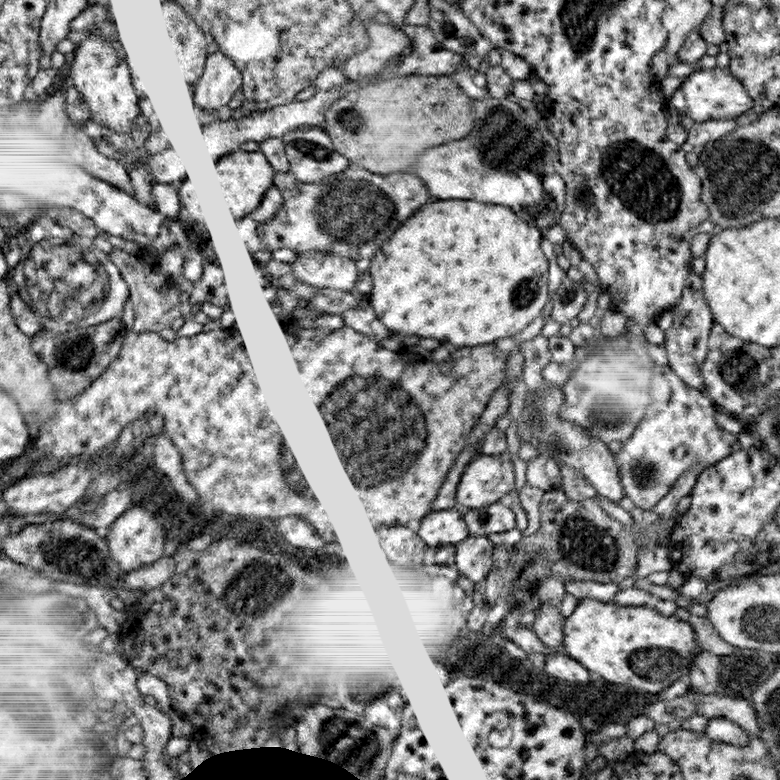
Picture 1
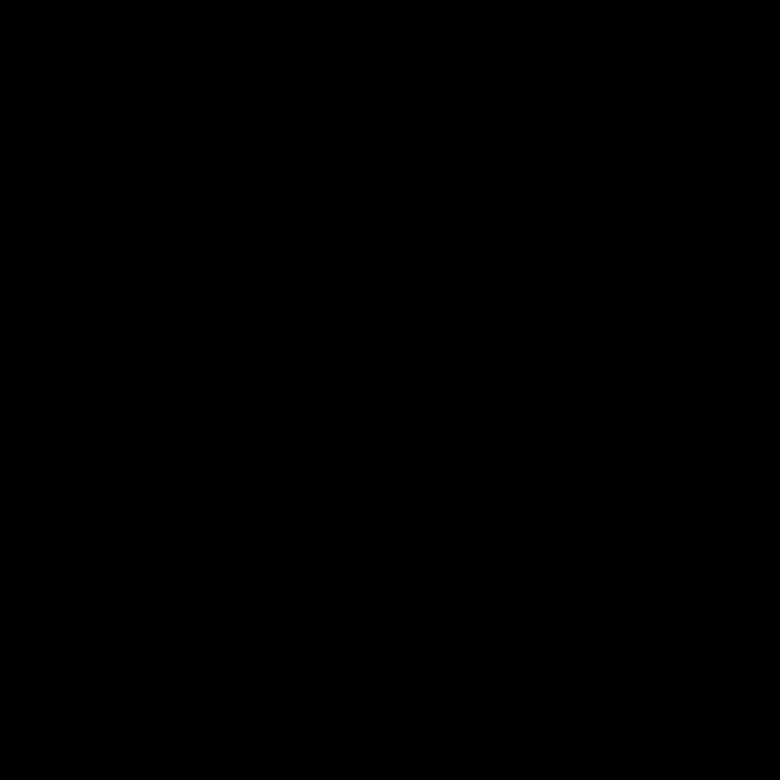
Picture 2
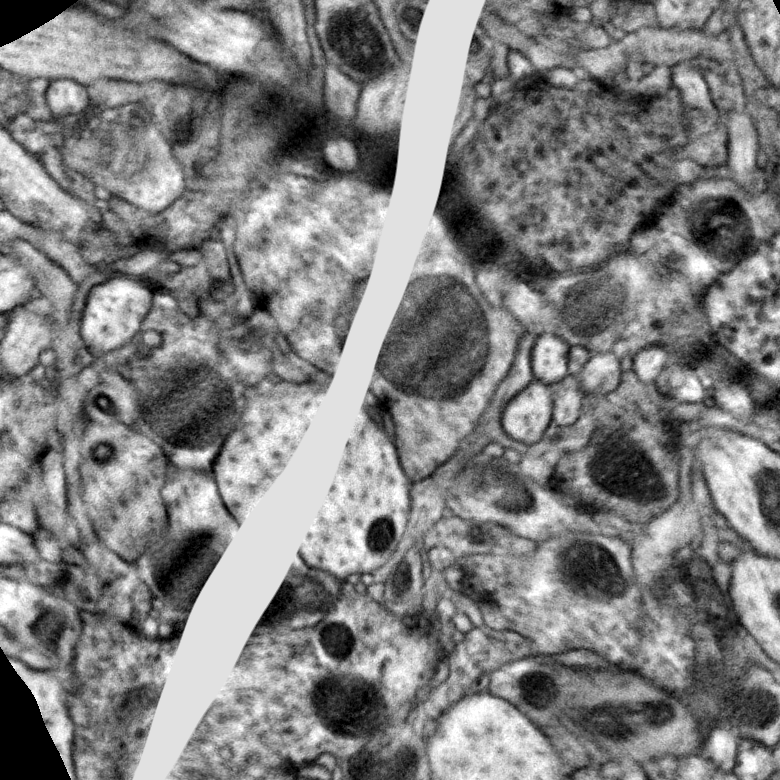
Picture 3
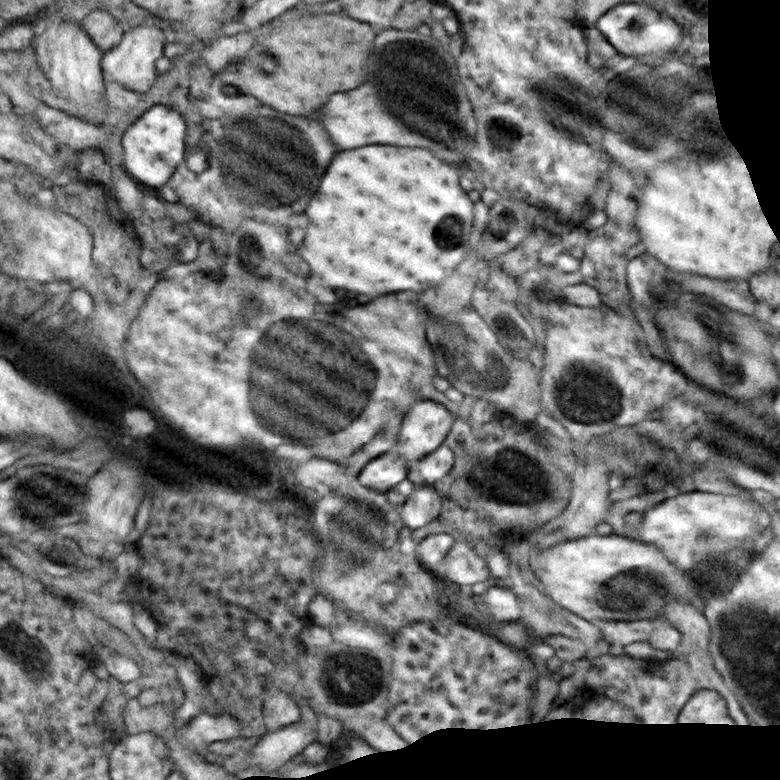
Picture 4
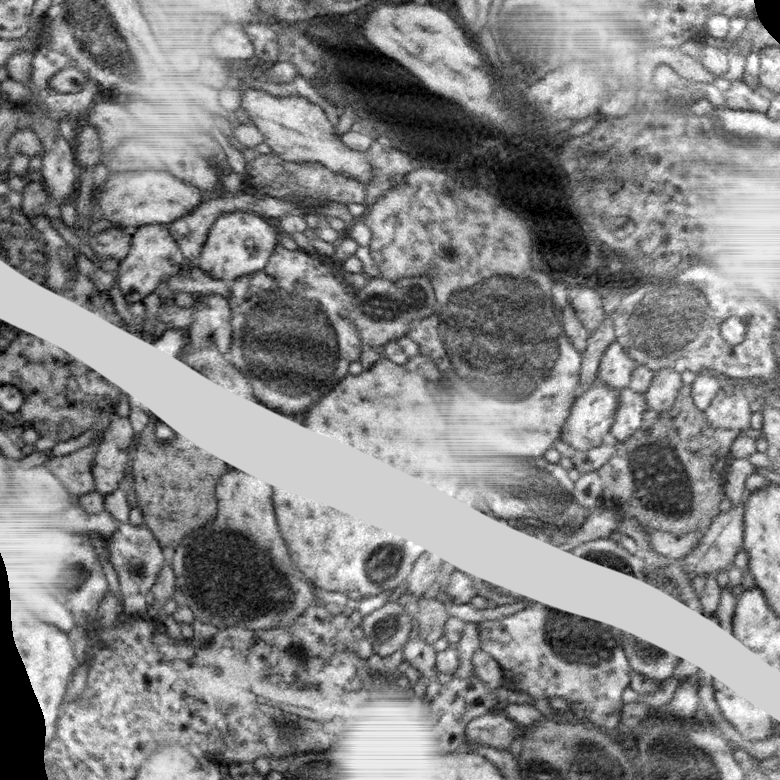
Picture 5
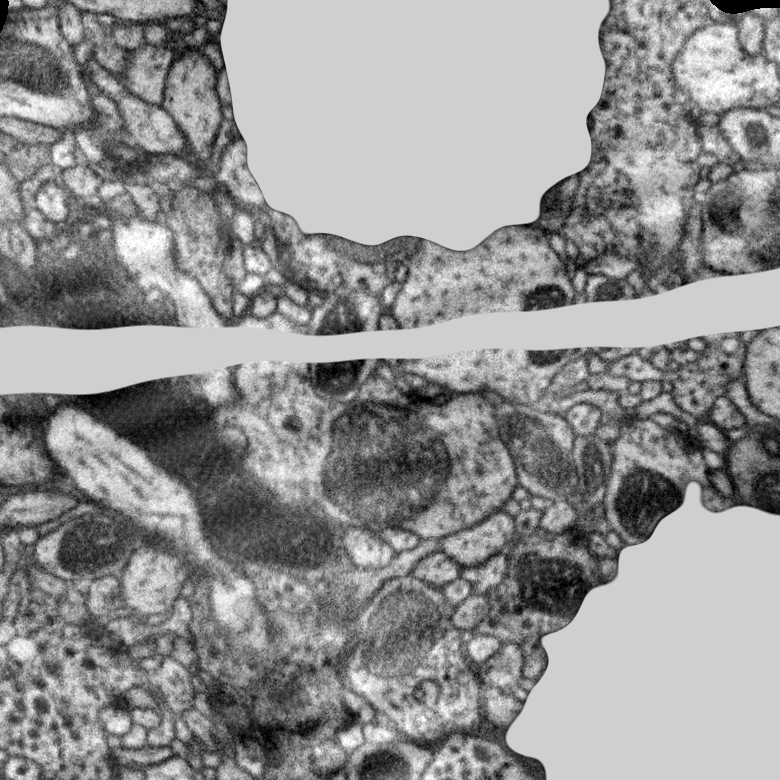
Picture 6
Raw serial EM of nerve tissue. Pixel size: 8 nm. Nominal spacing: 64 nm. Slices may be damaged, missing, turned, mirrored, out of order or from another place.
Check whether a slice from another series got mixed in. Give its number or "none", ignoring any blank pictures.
none

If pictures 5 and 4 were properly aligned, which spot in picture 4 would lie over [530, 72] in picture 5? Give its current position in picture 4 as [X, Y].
[73, 490]

